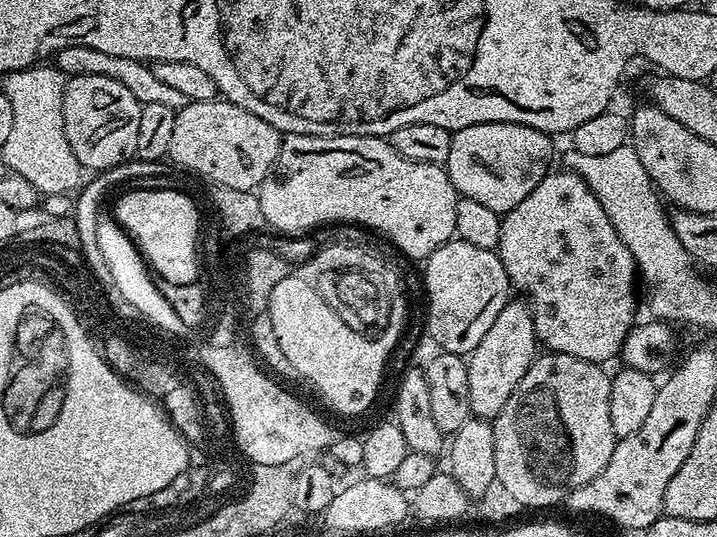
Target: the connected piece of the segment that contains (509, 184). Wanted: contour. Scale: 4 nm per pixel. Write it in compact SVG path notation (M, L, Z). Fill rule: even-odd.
M490 122L466 126L452 133L448 177L460 196L474 198L474 202L482 202L482 206L501 214L509 212L553 167L552 140L549 133L525 124Z

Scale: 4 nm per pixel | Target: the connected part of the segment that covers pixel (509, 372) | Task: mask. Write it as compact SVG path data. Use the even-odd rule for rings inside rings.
M520 298L509 299L507 306L494 318L494 326L486 330L482 342L467 357L468 361L468 411L476 418L494 418L506 406L518 382L530 370L538 355L538 341L532 311Z

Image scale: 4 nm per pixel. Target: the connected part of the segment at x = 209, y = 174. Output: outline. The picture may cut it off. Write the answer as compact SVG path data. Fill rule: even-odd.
M223 98L198 102L193 100L185 108L177 111L174 118L174 135L170 137L169 161L173 160L180 168L193 172L196 176L205 176L213 185L230 186L234 190L247 192L259 189L260 183L267 178L276 164L280 153L282 134L270 122L258 118L258 114L250 114L242 106L232 104Z

